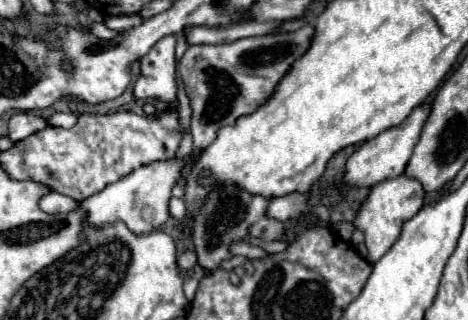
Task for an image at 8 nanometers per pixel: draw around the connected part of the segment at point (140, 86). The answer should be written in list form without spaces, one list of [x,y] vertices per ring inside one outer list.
[[[176,36],[162,38],[156,46],[144,54],[140,62],[140,78],[134,84],[136,98],[156,98],[164,104],[176,104],[178,84],[176,84]]]

